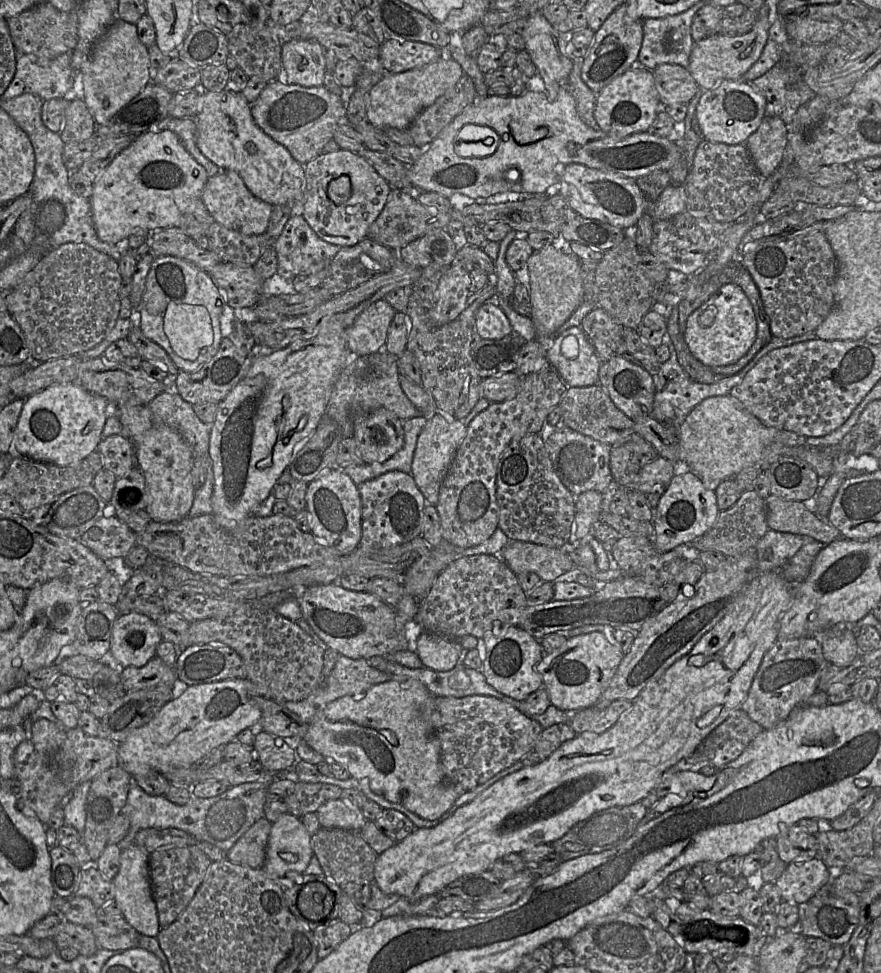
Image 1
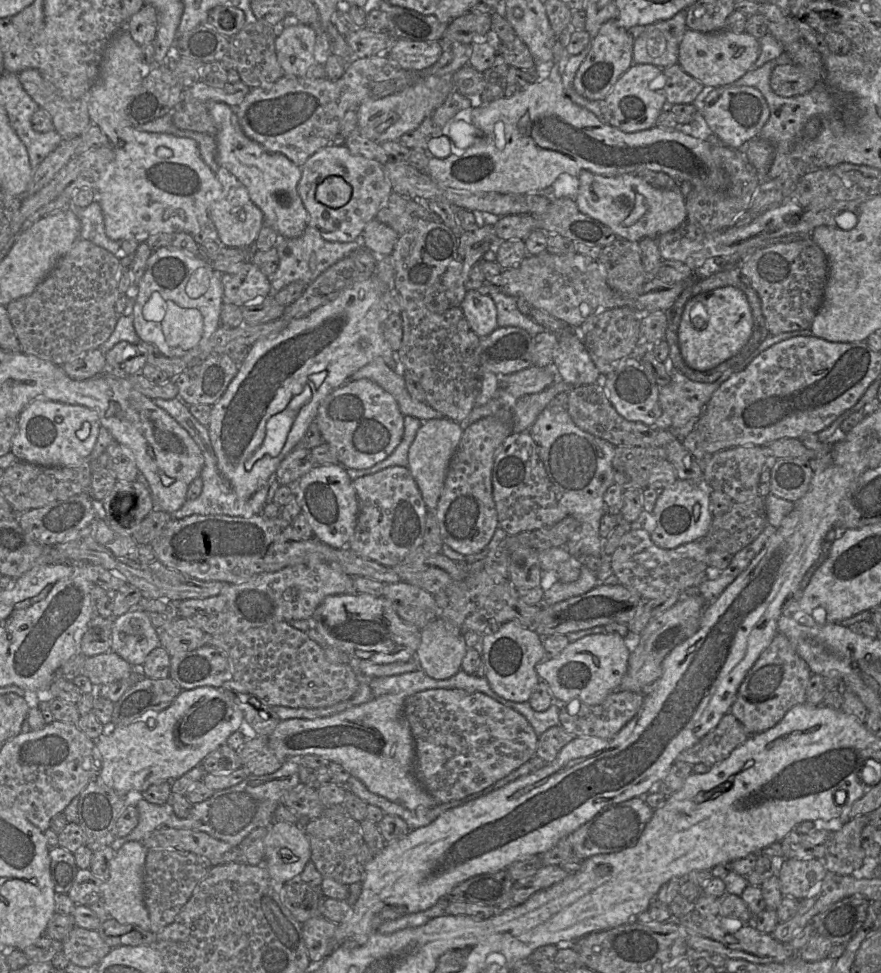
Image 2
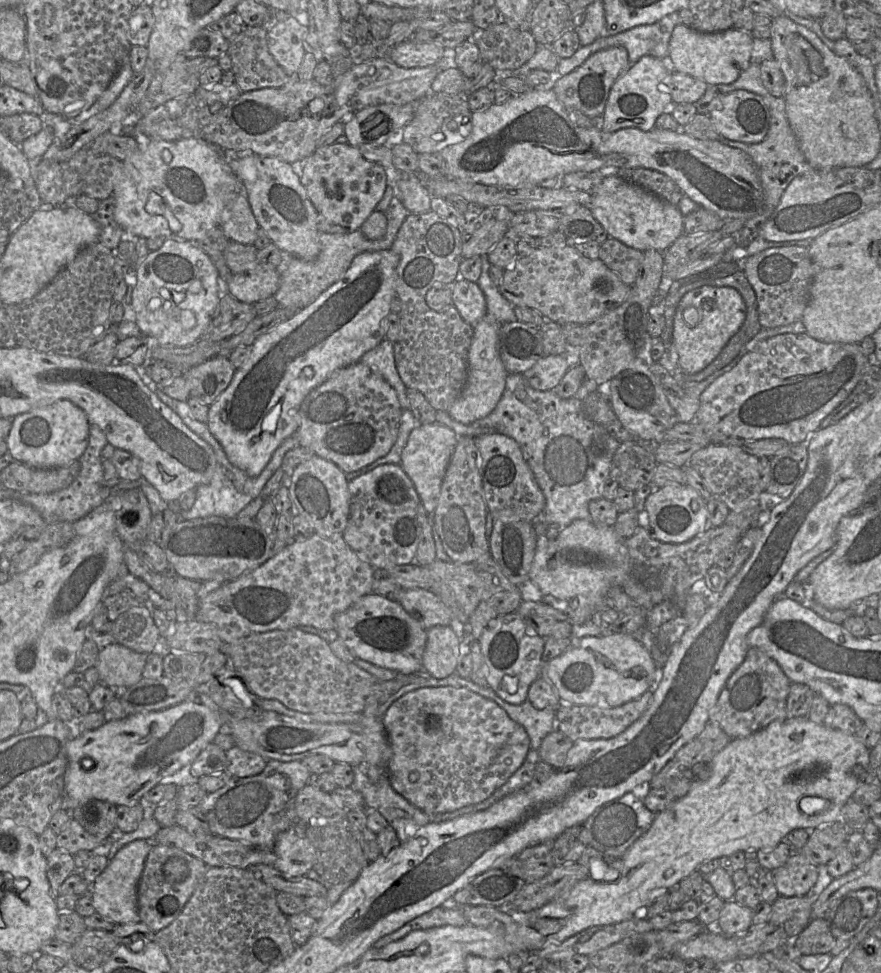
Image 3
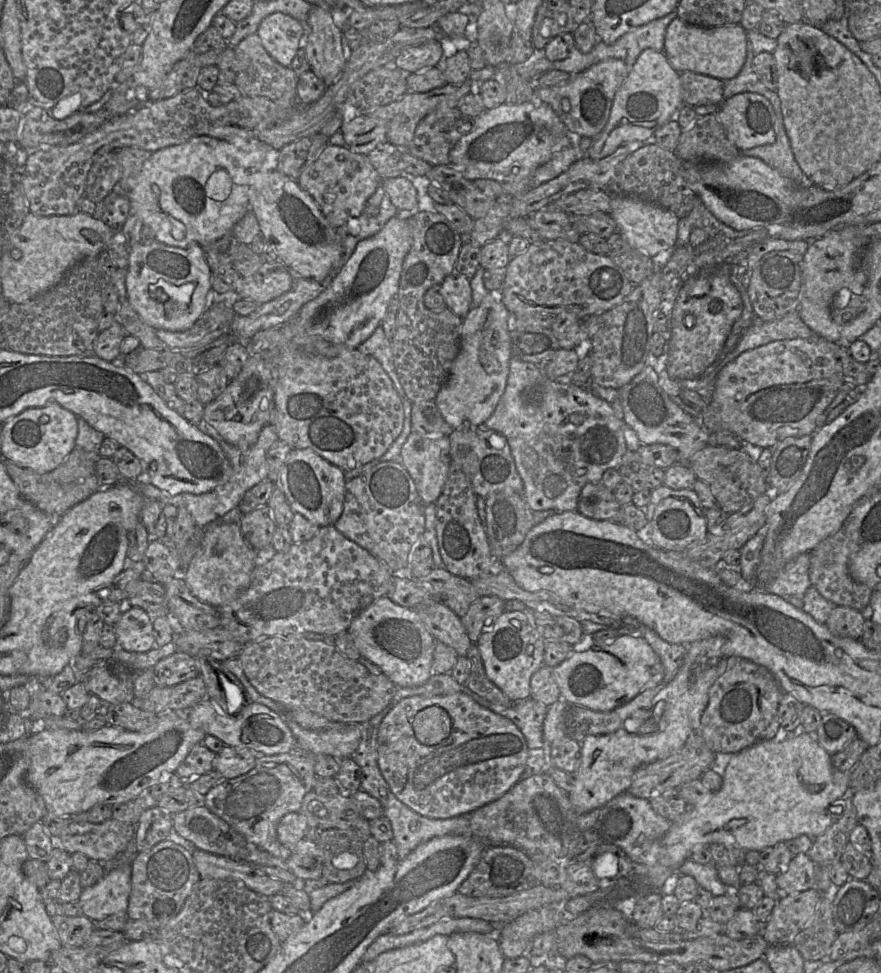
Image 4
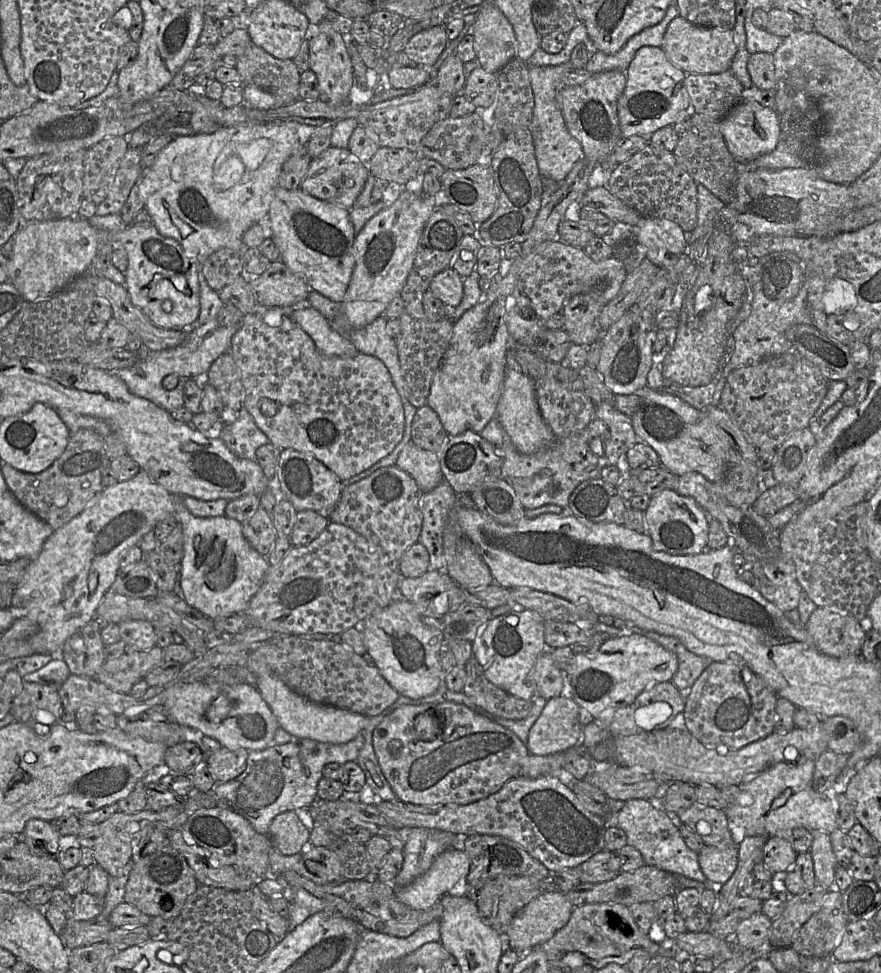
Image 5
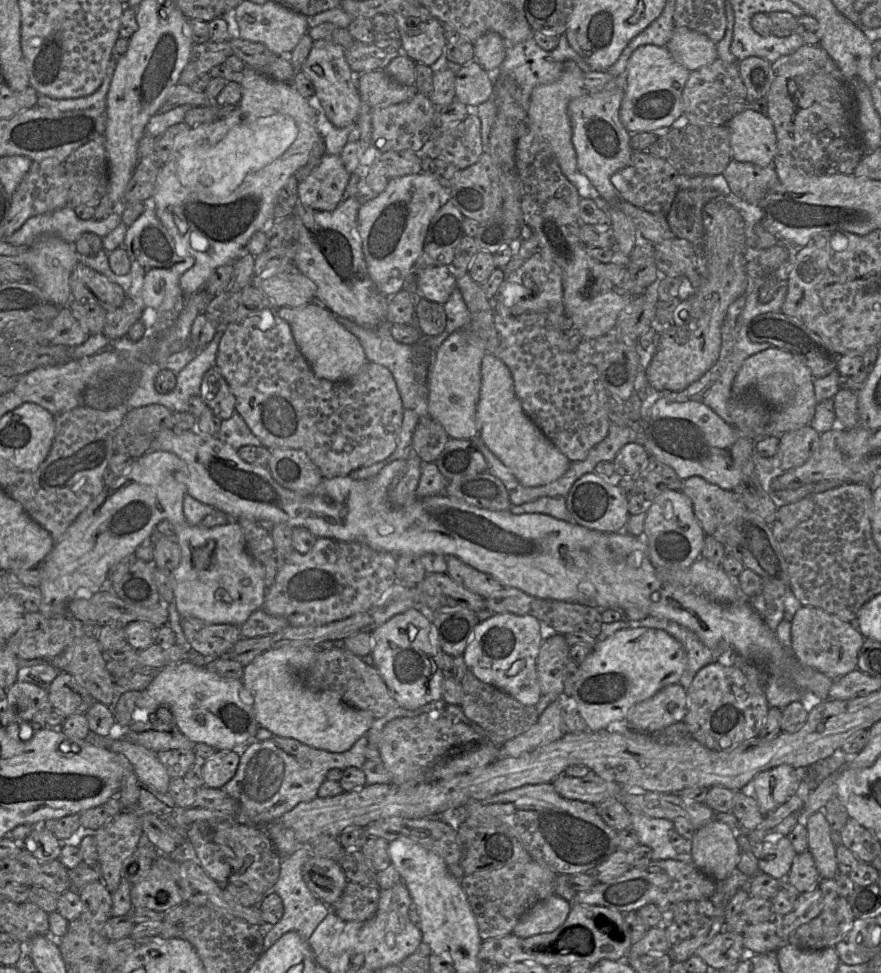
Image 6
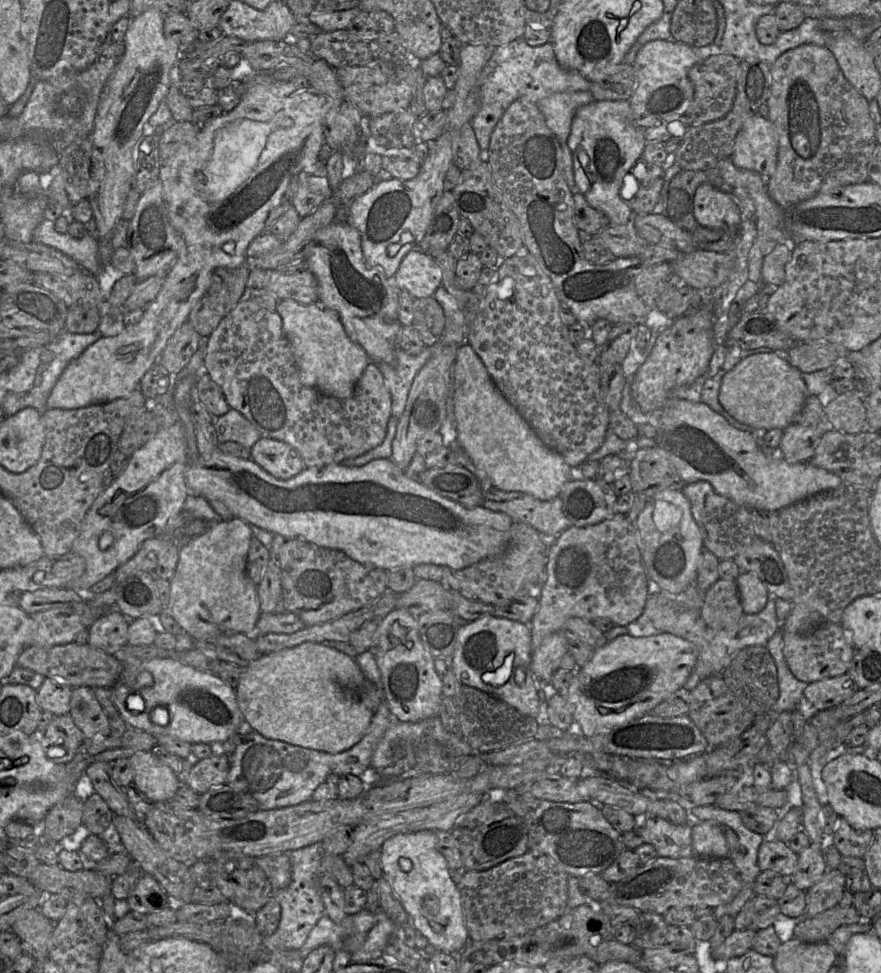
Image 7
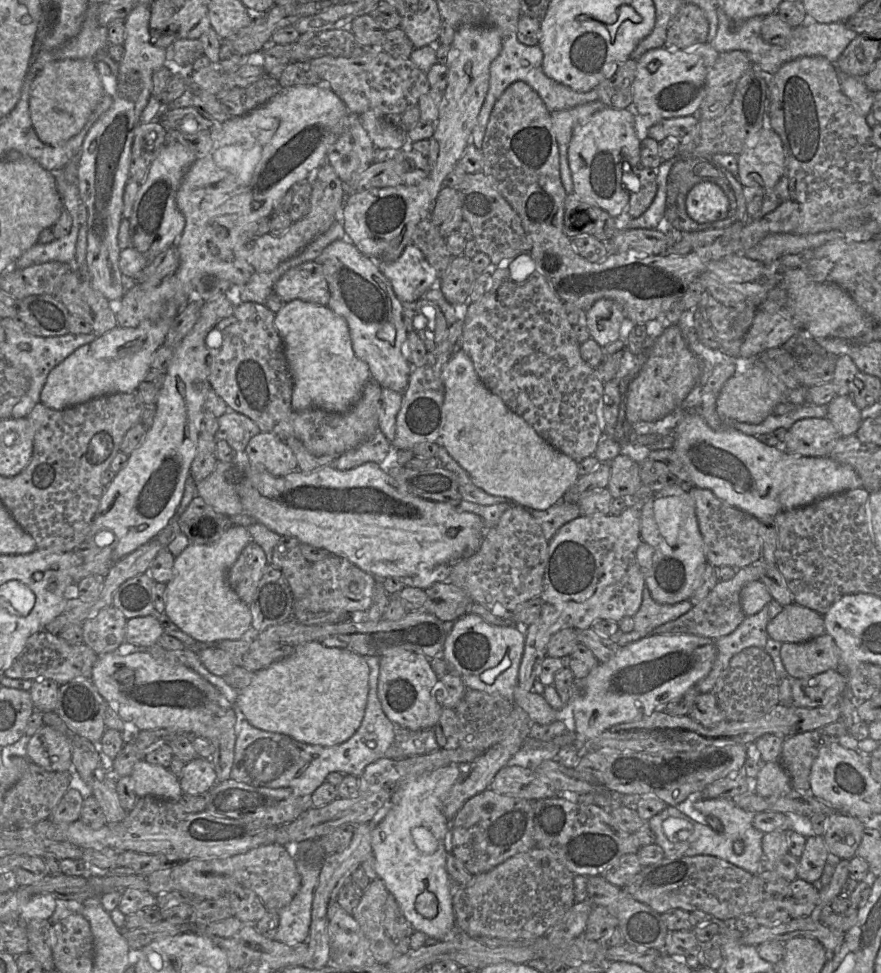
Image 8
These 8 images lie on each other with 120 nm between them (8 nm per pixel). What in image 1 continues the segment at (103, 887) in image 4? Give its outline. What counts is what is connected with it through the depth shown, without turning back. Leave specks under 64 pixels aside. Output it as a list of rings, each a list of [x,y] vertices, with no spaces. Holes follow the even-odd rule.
[[[137,845],[121,851],[119,870],[112,880],[113,900],[123,918],[140,935],[157,937],[161,926],[149,881],[149,854]]]

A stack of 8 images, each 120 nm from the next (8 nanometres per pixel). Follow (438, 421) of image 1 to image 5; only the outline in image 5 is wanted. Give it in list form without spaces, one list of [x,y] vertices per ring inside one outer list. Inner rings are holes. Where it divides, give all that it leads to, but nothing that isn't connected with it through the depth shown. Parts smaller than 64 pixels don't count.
[[[412,440],[400,452],[395,465],[408,473],[423,493],[433,490],[444,480],[438,455],[419,448]]]

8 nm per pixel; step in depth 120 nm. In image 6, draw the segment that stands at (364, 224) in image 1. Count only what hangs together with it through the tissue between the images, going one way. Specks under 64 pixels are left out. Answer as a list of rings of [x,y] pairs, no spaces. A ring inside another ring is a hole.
[[[324,154],[319,164],[299,182],[298,202],[310,209],[334,210],[350,180],[340,155]]]

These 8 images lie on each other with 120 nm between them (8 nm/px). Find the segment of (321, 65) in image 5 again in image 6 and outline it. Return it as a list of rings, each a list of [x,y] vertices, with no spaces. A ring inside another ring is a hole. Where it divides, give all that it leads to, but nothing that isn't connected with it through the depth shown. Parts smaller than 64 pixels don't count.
[[[319,39],[313,41],[313,46],[298,71],[303,72],[313,83],[315,88],[316,109],[318,120],[324,125],[325,120],[332,126],[342,128],[356,123],[359,117],[361,97],[356,83],[354,73],[346,58],[345,48],[332,42],[330,39]]]

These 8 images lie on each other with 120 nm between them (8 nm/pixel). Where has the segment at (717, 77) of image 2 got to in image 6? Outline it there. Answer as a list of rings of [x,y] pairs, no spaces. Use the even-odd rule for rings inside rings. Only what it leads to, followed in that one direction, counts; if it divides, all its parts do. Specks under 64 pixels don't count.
[[[674,27],[672,37],[665,47],[677,62],[689,71],[694,71],[718,58],[716,44],[705,34],[687,27]]]

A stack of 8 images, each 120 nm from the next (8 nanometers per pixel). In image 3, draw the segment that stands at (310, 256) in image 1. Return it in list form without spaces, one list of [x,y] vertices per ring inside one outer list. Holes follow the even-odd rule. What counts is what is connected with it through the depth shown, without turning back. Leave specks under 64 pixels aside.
[[[394,196],[384,214],[387,219],[387,229],[381,239],[370,240],[363,235],[360,229],[345,234],[321,232],[319,235],[321,250],[315,259],[307,261],[291,256],[289,261],[280,270],[280,286],[273,295],[278,302],[278,307],[288,309],[302,309],[306,307],[344,276],[353,259],[358,254],[390,249],[398,230],[409,215],[409,212],[399,198]]]

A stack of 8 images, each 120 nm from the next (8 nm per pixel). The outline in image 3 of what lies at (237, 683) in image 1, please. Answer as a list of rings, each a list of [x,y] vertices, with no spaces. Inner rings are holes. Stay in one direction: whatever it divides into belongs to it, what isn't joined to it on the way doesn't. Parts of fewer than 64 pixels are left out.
[[[197,689],[194,691],[186,700],[183,702],[171,706],[169,708],[152,711],[152,712],[144,712],[130,715],[124,719],[105,722],[104,725],[99,727],[96,730],[87,731],[87,732],[75,732],[73,737],[67,743],[67,767],[64,774],[64,798],[62,809],[66,811],[73,811],[78,805],[84,804],[85,802],[91,799],[97,799],[109,802],[115,806],[126,805],[132,806],[138,802],[142,802],[143,796],[155,785],[167,781],[171,778],[178,770],[182,767],[192,764],[192,762],[196,759],[199,753],[209,744],[212,743],[215,736],[221,730],[221,721],[220,721],[220,708],[218,708],[215,703],[211,700],[211,698],[201,689]],[[88,757],[94,761],[94,765],[91,769],[84,769],[81,766],[81,758]]]

